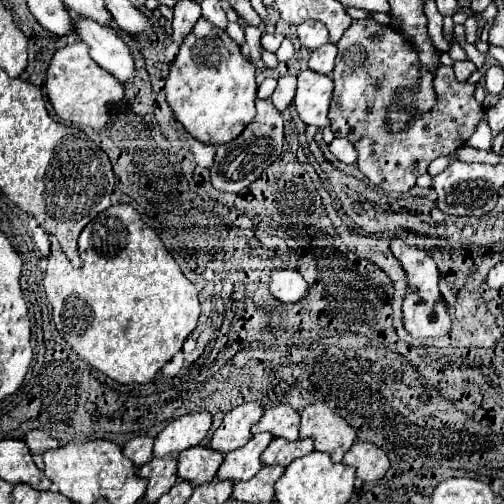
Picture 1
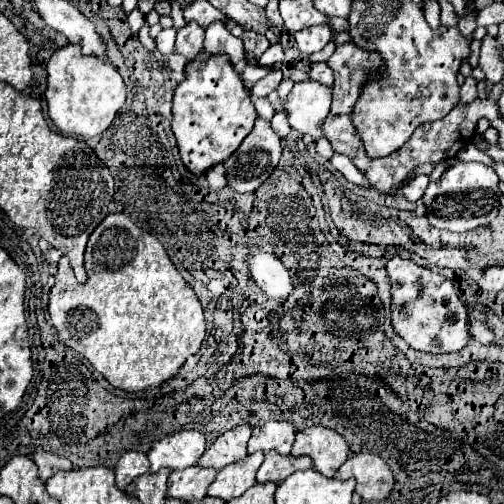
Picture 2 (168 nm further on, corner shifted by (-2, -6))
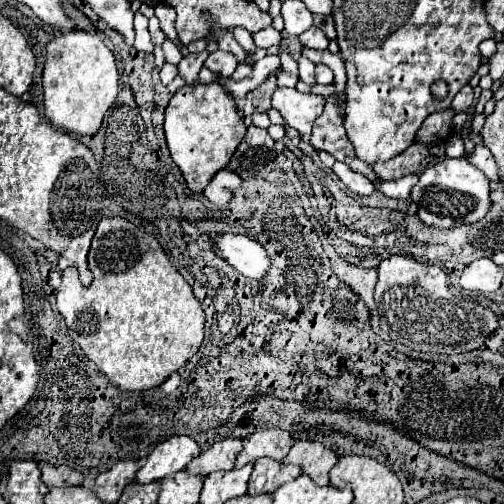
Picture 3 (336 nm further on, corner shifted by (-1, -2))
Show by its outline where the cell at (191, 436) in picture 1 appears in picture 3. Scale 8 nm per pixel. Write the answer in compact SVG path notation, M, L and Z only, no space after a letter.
M172 436L148 454L146 464L136 472L136 482L148 484L162 480L168 474L180 472L198 454L200 446L190 436Z

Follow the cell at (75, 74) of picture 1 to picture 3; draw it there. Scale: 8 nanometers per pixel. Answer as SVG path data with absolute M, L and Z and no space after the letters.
M70 30L52 38L46 44L46 64L42 74L46 118L66 132L96 134L106 110L116 100L118 78L114 54L96 34Z

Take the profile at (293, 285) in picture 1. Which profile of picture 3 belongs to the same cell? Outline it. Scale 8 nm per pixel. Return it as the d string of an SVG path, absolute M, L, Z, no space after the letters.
M222 232L212 238L212 252L248 278L264 278L270 266L266 250L244 234Z

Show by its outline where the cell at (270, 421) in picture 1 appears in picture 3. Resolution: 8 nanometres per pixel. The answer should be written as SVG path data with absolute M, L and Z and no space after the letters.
M256 430L250 438L244 440L244 450L238 454L234 468L242 468L264 456L282 462L292 444L294 440L284 430Z

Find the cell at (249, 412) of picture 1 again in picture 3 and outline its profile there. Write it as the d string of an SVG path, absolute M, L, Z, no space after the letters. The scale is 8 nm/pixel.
M226 438L222 442L216 442L212 448L208 448L198 458L194 458L186 466L186 472L192 476L204 478L218 470L232 470L234 460L240 450L242 450L242 440L238 440L238 438Z

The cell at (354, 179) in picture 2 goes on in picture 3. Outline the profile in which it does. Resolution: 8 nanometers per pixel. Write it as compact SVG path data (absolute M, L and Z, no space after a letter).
M336 162L336 164L332 166L332 170L334 170L334 174L346 184L346 188L352 190L354 194L358 194L358 196L368 196L368 194L374 192L372 182L370 182L366 176L362 176L362 174L358 174L358 172L352 172L352 170L348 168L348 164Z

